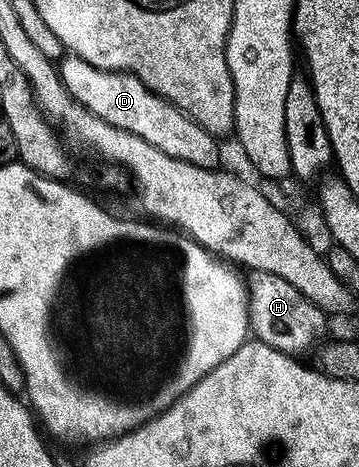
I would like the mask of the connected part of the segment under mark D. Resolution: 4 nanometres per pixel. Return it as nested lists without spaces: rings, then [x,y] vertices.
[[[73,55],[62,57],[57,72],[62,85],[74,101],[92,115],[111,124],[114,130],[128,131],[152,143],[152,147],[164,151],[164,155],[172,155],[196,167],[213,169],[219,164],[217,145],[219,142],[216,137],[178,110],[171,101],[166,101],[153,93],[138,77],[130,73],[114,73],[110,69],[101,69]]]

